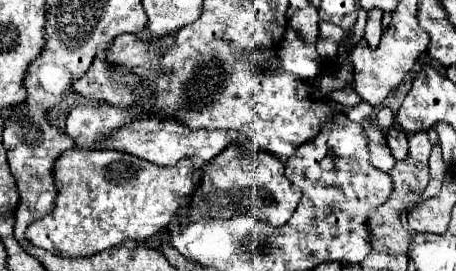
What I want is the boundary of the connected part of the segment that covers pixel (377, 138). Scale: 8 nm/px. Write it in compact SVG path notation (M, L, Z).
M368 119L362 123L364 131L369 139L369 153L371 165L383 173L391 171L395 165L395 159L391 157L391 153L387 153L387 141L385 134L376 129Z

